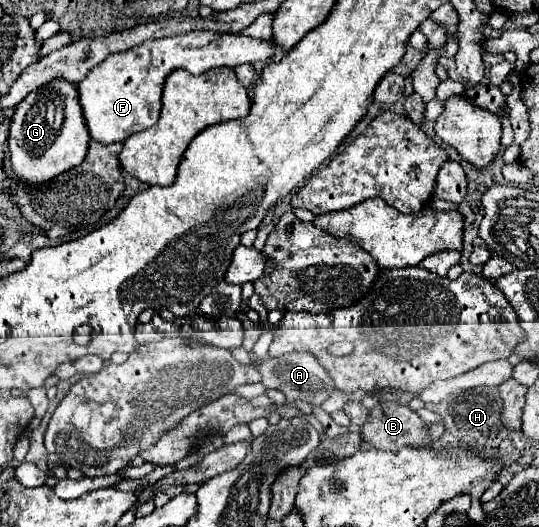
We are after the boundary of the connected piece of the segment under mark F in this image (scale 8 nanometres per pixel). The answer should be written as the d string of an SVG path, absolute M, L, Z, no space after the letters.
M204 30L148 40L126 52L112 54L102 60L102 64L96 64L96 68L92 68L92 72L88 72L88 76L78 84L80 104L84 110L86 126L90 128L90 136L100 144L112 144L154 126L162 108L162 86L172 70L182 68L198 76L220 66L236 68L246 62L262 62L274 54L276 46L272 46L272 40L264 42L240 34L218 34Z

